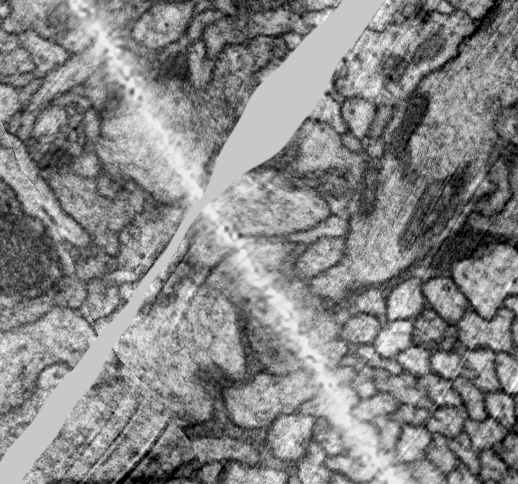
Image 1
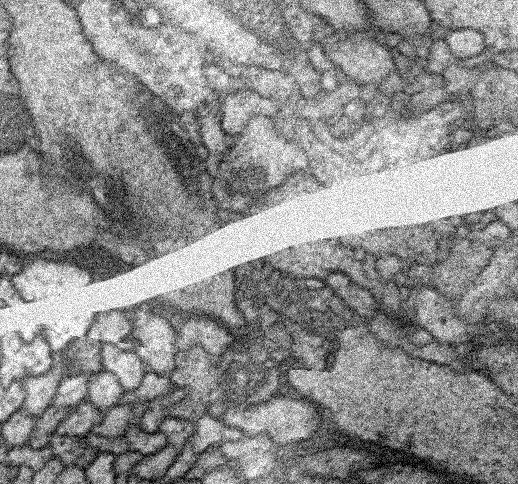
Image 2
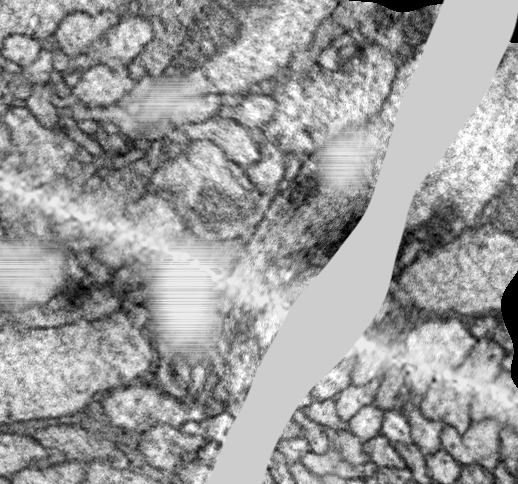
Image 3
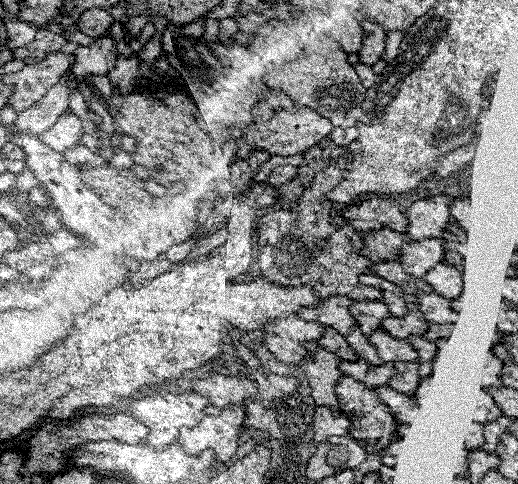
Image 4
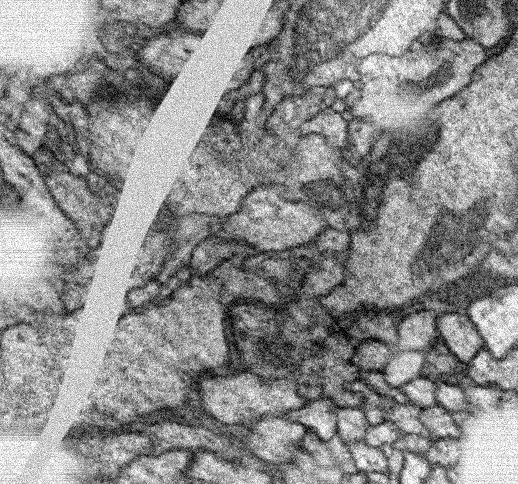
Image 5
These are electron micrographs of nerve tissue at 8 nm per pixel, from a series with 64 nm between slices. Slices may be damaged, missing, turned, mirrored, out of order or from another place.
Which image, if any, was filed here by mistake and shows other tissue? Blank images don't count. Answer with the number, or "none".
none

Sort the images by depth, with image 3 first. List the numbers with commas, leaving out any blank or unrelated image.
3, 2, 4, 5, 1

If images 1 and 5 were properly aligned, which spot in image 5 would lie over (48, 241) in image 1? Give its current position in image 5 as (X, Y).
(24, 206)

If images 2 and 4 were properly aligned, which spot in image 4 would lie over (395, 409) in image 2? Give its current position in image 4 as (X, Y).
(154, 332)

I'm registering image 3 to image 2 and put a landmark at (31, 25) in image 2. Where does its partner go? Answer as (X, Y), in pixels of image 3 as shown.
(500, 121)

